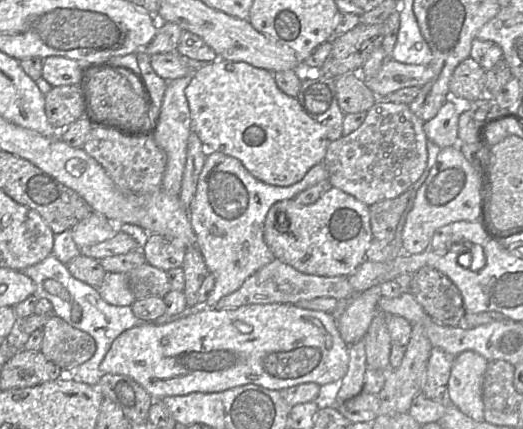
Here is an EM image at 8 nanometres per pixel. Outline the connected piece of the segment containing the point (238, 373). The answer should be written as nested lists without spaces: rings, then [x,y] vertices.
[[[252,304],[215,310],[201,307],[198,311],[170,323],[140,322],[122,332],[104,356],[100,370],[105,374],[125,375],[139,383],[155,401],[166,396],[194,392],[221,392],[246,384],[270,390],[284,390],[313,382],[323,388],[323,396],[345,376],[349,363],[349,345],[342,339],[335,315],[304,309],[296,304]]]

